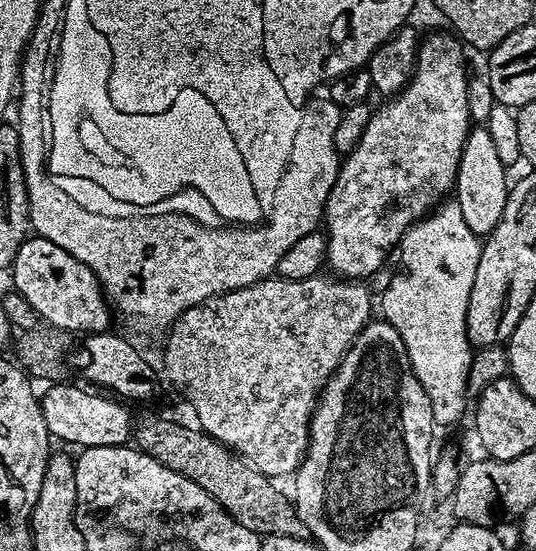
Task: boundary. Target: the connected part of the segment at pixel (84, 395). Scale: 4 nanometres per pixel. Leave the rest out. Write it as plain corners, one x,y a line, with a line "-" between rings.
49,385
40,398
42,416
46,416
46,428
53,439
61,438
75,448
86,446
123,446
132,434
132,414
123,401
112,396
80,386

